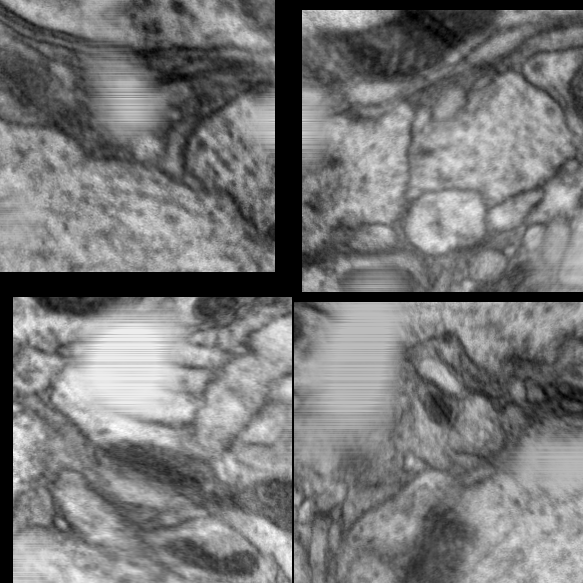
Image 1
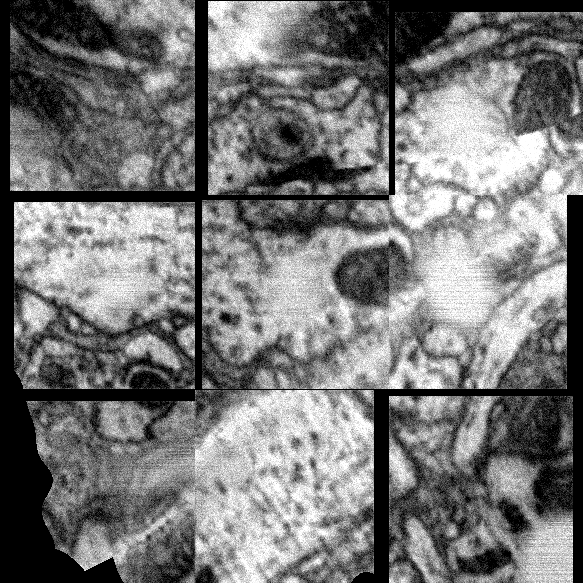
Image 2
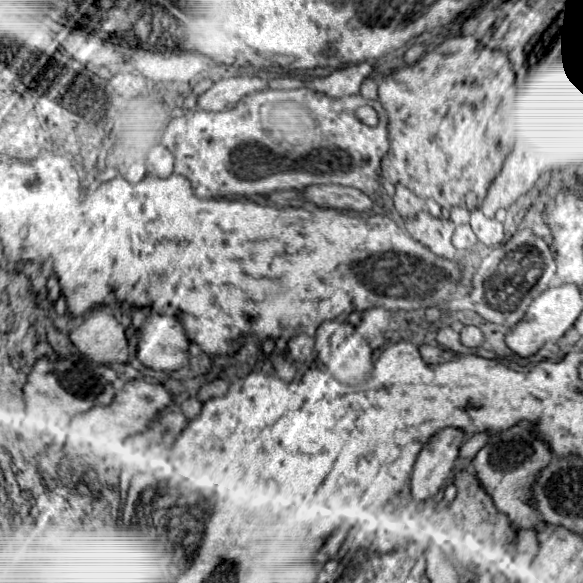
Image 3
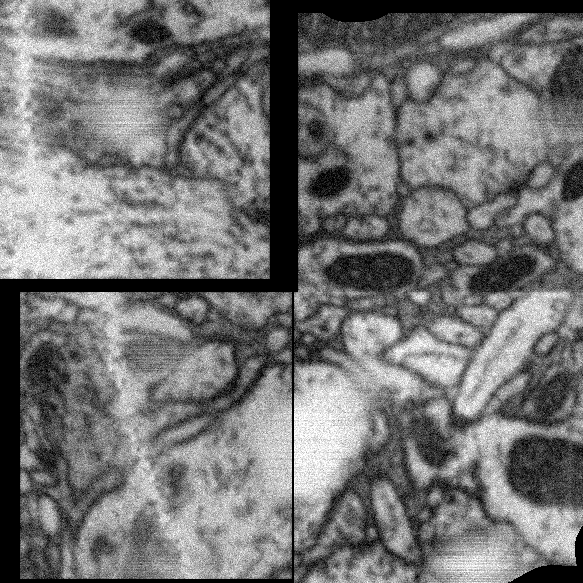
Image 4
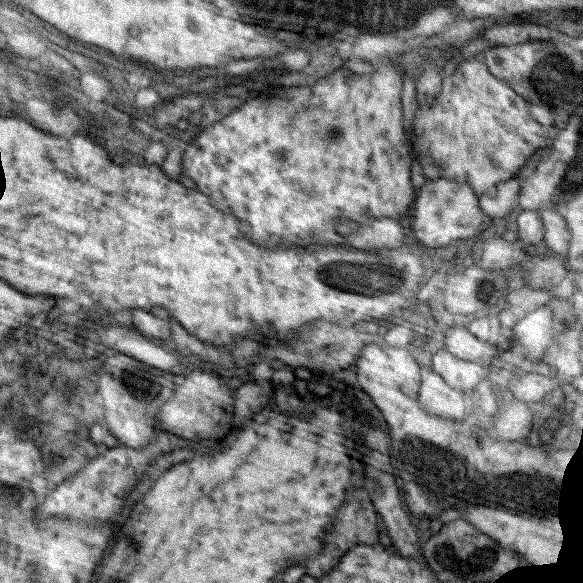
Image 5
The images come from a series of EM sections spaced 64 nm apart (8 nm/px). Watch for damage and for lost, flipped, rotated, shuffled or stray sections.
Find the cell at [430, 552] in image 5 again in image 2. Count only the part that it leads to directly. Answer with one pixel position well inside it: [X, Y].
[493, 565]

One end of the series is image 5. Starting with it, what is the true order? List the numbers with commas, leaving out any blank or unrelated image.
5, 1, 4, 2, 3

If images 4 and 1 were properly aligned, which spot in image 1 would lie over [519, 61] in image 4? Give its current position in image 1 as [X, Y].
[538, 67]

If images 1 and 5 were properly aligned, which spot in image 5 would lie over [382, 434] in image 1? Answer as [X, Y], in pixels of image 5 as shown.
[54, 402]

